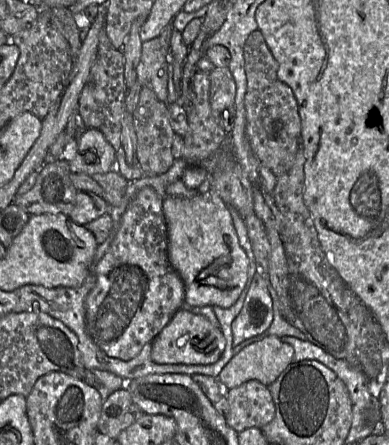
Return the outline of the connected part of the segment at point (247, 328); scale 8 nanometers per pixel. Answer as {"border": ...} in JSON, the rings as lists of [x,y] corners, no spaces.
{"border":[[[265,272],[262,275],[260,275],[259,273],[256,273],[252,279],[252,283],[249,287],[243,307],[240,310],[237,317],[232,322],[233,348],[249,338],[252,338],[264,333],[270,327],[273,321],[273,302],[265,281],[270,281],[269,275],[267,272]]]}

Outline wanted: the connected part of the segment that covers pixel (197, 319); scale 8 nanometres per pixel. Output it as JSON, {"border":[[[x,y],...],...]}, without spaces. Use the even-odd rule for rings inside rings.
{"border":[[[181,308],[153,340],[151,359],[157,364],[213,364],[221,357],[225,345],[226,340],[220,328],[203,315]]]}

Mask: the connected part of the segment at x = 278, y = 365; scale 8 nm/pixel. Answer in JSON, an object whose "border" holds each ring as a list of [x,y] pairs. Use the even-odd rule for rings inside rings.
{"border":[[[269,335],[235,354],[217,377],[224,390],[258,380],[268,386],[292,363],[294,349],[278,336]]]}

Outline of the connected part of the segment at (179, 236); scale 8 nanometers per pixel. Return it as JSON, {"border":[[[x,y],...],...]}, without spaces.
{"border":[[[209,193],[193,198],[167,196],[163,201],[163,213],[167,225],[168,260],[184,283],[184,302],[191,306],[231,307],[245,287],[249,260],[239,243],[228,206],[219,197],[209,196]]]}

